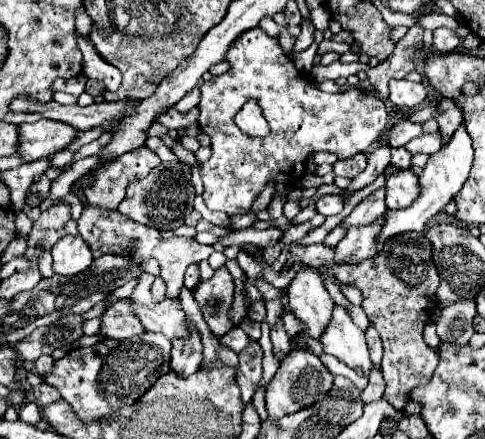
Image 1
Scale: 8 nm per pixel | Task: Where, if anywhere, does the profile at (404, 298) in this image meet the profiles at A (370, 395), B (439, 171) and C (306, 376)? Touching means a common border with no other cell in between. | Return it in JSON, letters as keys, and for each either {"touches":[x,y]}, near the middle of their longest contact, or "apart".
{"A":{"touches":[383,381]},"B":{"touches":[396,234]},"C":"apart"}

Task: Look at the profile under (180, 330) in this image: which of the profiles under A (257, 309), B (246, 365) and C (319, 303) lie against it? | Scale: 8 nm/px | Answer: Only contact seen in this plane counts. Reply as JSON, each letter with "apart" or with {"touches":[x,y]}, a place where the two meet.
{"A":"apart","B":"apart","C":"apart"}

